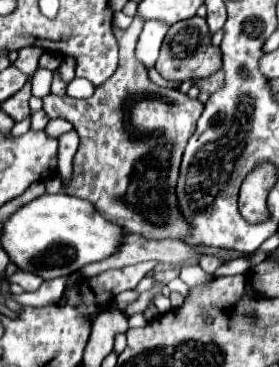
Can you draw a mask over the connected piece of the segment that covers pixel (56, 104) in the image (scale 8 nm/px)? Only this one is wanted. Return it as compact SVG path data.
M135 16L127 30L113 28L119 42L119 70L115 70L115 76L103 86L97 86L91 98L77 100L69 96L61 98L49 94L43 98L43 110L51 120L69 120L81 138L79 150L73 158L73 178L65 188L67 194L89 200L107 220L119 222L125 226L125 230L139 234L147 240L183 240L189 234L189 224L187 220L183 220L177 200L179 166L185 146L193 136L197 120L203 112L203 104L175 88L159 88L153 82L147 82L147 68L135 58L135 46L143 24L145 18Z

